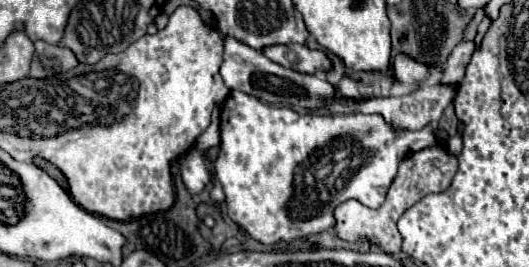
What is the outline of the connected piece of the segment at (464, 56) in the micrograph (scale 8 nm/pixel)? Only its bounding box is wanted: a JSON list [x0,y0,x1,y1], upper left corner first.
[441,41,475,89]

